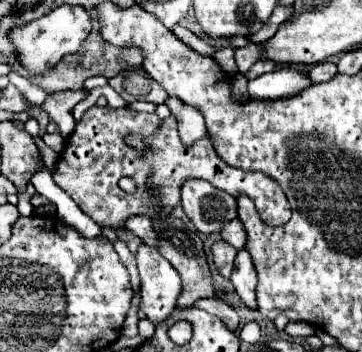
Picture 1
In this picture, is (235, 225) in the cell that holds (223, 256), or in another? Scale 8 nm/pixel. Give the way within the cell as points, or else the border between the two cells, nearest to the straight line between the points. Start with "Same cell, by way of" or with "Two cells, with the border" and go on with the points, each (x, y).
Two cells, with the border (222, 240), (229, 242), (232, 246), (234, 246), (234, 248), (237, 248), (237, 250)

